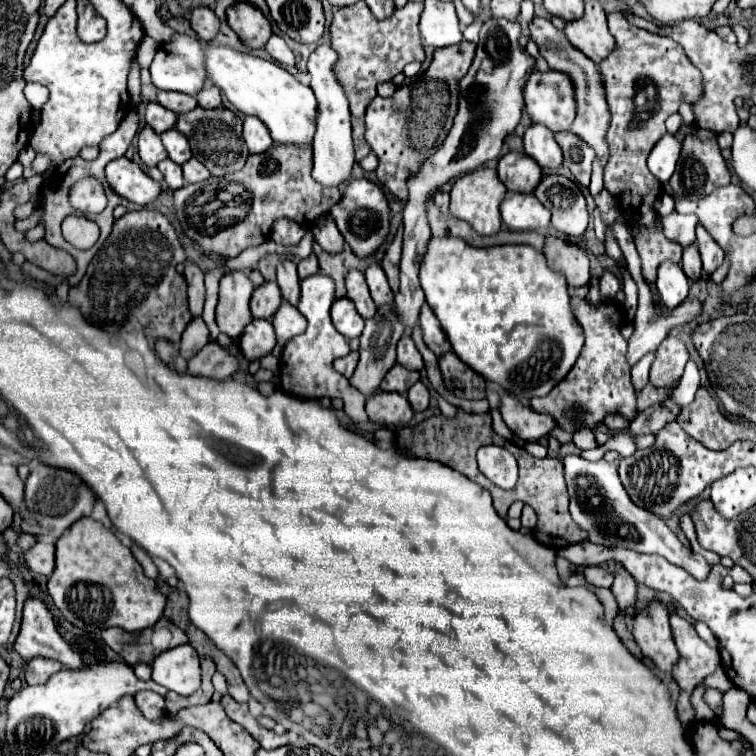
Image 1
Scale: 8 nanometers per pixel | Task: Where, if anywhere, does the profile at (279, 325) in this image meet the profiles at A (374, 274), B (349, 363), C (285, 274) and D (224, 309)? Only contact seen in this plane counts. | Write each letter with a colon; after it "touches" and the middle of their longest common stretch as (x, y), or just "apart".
A: apart
B: apart
C: touches (289, 302)
D: apart

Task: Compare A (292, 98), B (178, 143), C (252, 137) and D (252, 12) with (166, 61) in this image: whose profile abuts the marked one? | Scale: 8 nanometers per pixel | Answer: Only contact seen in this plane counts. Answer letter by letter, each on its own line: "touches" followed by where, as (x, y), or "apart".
A: touches (202, 64)
B: apart
C: apart
D: apart

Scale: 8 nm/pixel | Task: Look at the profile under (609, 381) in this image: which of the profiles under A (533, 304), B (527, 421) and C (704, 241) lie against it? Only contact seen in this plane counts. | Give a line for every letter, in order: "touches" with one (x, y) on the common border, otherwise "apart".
A: touches (577, 356)
B: touches (543, 414)
C: apart

